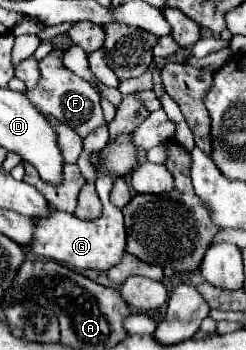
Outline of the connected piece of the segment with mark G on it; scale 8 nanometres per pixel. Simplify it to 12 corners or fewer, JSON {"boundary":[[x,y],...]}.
{"boundary":[[97,177],[103,217],[53,211],[35,221],[31,251],[75,269],[109,271],[127,243],[109,201],[117,177]]}

